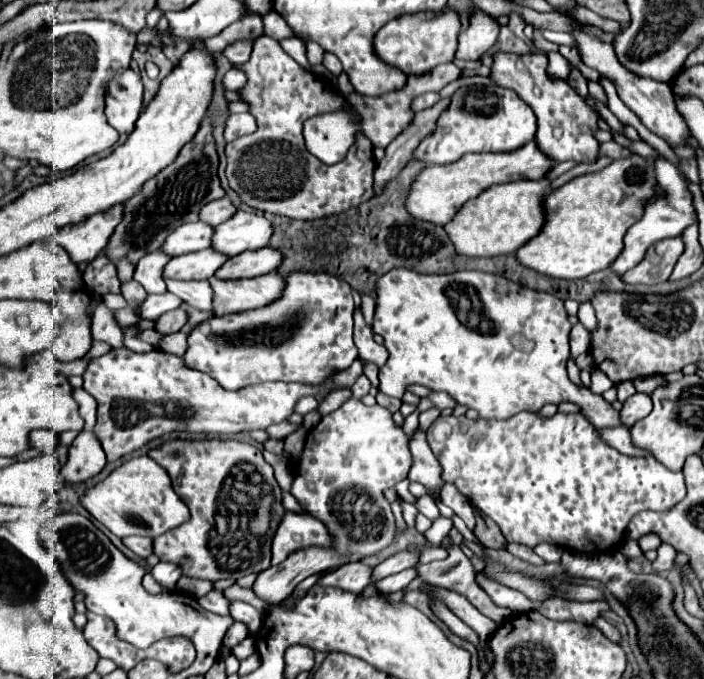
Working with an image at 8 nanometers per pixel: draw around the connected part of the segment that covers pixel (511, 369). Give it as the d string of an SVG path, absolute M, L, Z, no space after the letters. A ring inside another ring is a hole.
M399 267L389 271L387 275L383 275L377 283L377 309L375 309L375 321L373 321L373 331L379 333L385 341L385 347L389 351L389 359L387 363L379 369L379 391L389 395L389 397L401 397L405 393L405 387L411 383L429 387L431 391L443 391L449 397L453 397L457 401L457 405L475 409L479 413L481 419L509 419L511 415L517 415L519 411L539 411L543 405L547 403L563 403L563 401L571 401L575 405L579 405L579 409L587 415L587 421L593 423L597 429L599 427L615 427L619 425L619 413L611 407L611 403L607 403L601 395L593 393L589 387L579 387L575 385L569 377L567 377L567 355L569 355L569 331L571 331L571 323L567 319L567 311L563 307L563 301L555 295L543 293L543 291L533 291L529 287L523 287L519 283L513 283L501 275L491 275L491 273L481 273L481 271L457 271L457 273L449 273L449 275L421 275L415 273L411 269Z

